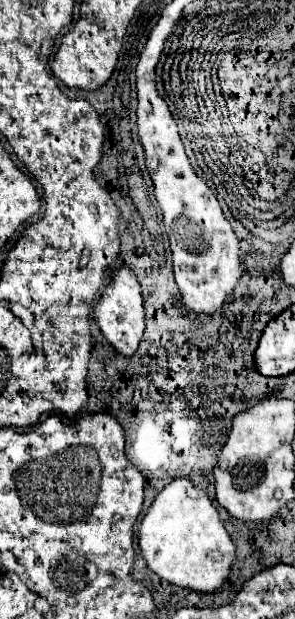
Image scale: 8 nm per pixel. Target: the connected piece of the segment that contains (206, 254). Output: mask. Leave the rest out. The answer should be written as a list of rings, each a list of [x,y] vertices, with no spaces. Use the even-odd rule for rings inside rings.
[[[158,20],[158,24],[154,26],[154,30],[148,36],[146,48],[140,54],[140,62],[136,66],[136,88],[138,97],[138,108],[136,108],[136,134],[138,140],[144,148],[144,158],[146,158],[146,170],[150,172],[150,178],[154,182],[154,196],[162,208],[162,222],[170,240],[170,250],[172,250],[172,260],[174,260],[174,276],[176,276],[176,284],[180,288],[182,294],[182,302],[188,310],[196,312],[196,314],[208,314],[210,310],[218,310],[224,302],[224,298],[234,290],[236,282],[242,276],[240,270],[240,254],[238,254],[238,240],[236,234],[230,226],[230,222],[224,218],[222,208],[214,196],[214,192],[206,186],[206,182],[202,178],[196,176],[186,152],[184,152],[184,144],[180,140],[178,134],[178,126],[172,118],[168,104],[160,98],[160,94],[156,92],[156,64],[160,60],[164,42],[168,38],[172,30],[172,20]]]

